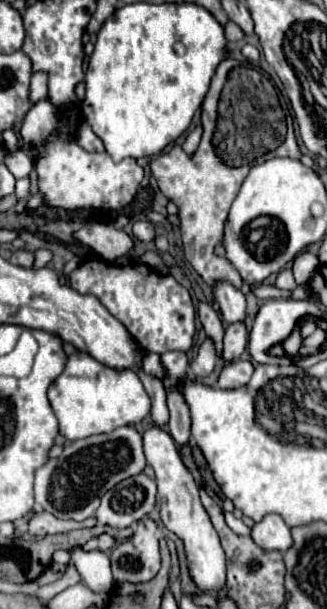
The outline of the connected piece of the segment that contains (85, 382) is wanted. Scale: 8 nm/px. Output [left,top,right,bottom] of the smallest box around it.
[47,352,151,442]

